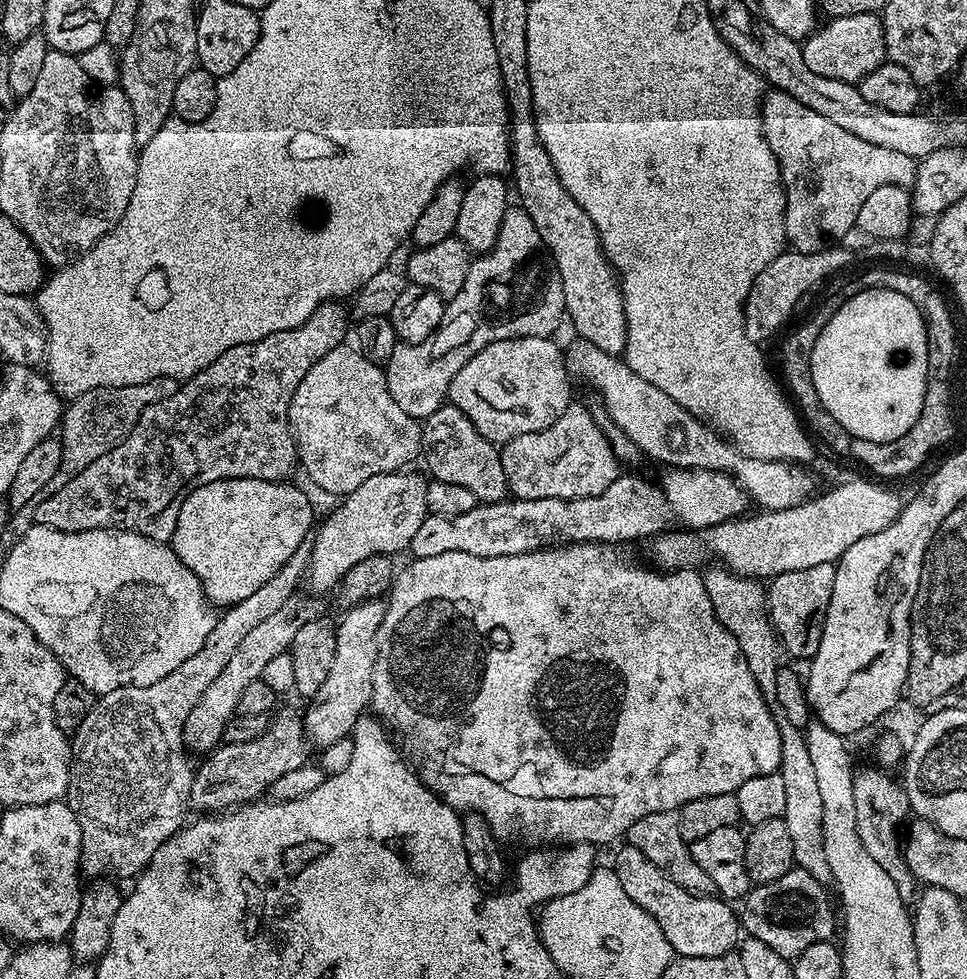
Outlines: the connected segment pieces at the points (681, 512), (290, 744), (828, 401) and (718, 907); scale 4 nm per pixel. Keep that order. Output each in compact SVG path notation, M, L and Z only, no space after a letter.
M669 467L668 472L661 478L660 484L651 484L640 476L621 476L602 494L594 494L590 498L534 498L533 500L518 500L509 498L497 504L477 503L474 510L466 514L458 514L458 518L442 518L430 516L418 526L414 538L407 546L409 553L415 559L434 558L437 554L474 554L482 558L498 558L499 556L513 556L527 552L539 552L541 548L563 546L566 544L611 544L624 546L627 540L636 540L639 536L655 537L669 527L672 519L676 519L681 529L699 530L721 524L733 518L739 518L749 511L748 495L740 489L739 484L727 472L714 470L698 470L697 468Z
M282 708L269 719L268 729L254 738L254 742L221 743L201 759L204 761L195 769L188 799L189 805L197 808L197 813L219 814L241 804L259 801L267 793L270 782L290 770L298 770L298 766L309 759L310 741L304 734L303 715L292 708Z
M868 288L858 294L854 294L848 300L842 302L842 306L826 322L826 326L820 328L818 338L814 342L814 354L810 354L810 370L814 390L818 390L818 398L822 406L831 416L844 427L845 432L855 439L868 439L870 442L890 443L906 434L914 422L918 421L919 414L923 410L923 398L926 394L927 380L930 375L927 358L927 326L924 324L923 315L918 306L914 304L906 294L895 293L894 290Z
M631 846L616 856L614 870L622 882L622 890L658 922L662 934L666 934L666 942L670 942L676 956L693 956L694 958L714 958L733 951L742 939L742 925L738 919L738 912L729 901L716 894L696 896L692 892L682 890L675 882L642 850Z

